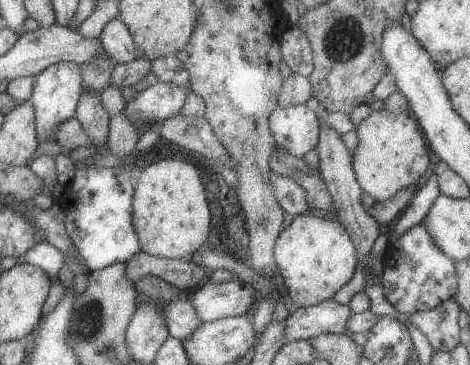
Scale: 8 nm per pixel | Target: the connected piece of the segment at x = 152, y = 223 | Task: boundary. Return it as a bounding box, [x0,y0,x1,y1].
[131,157,210,259]

